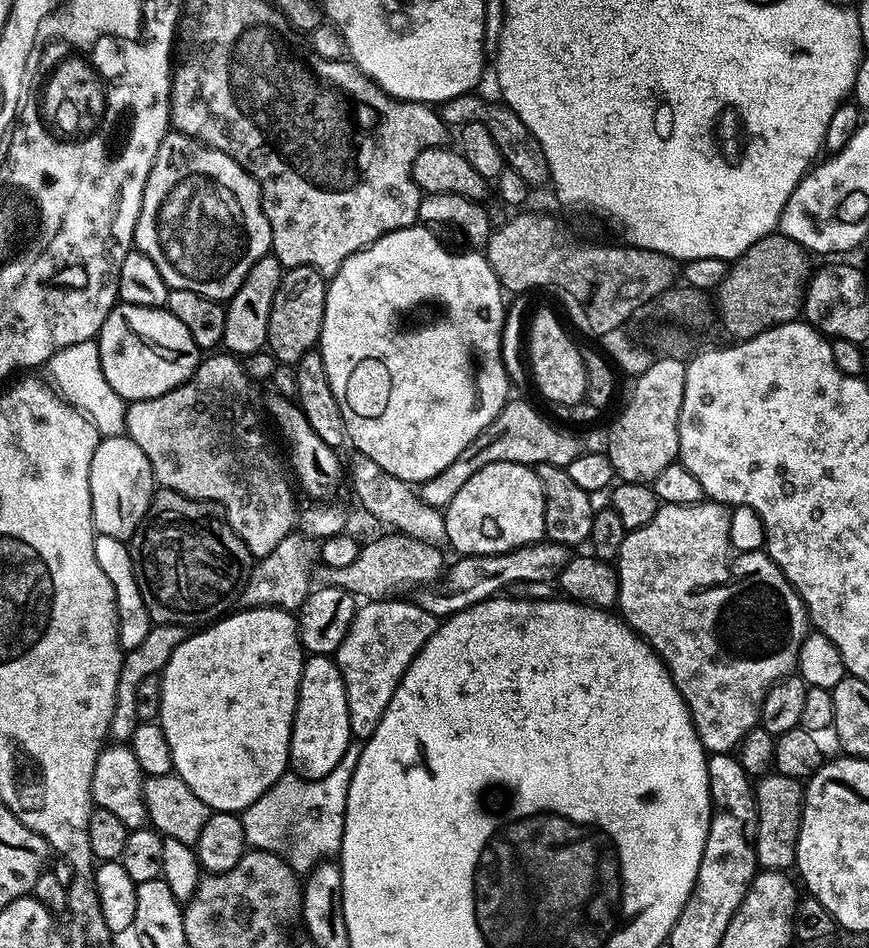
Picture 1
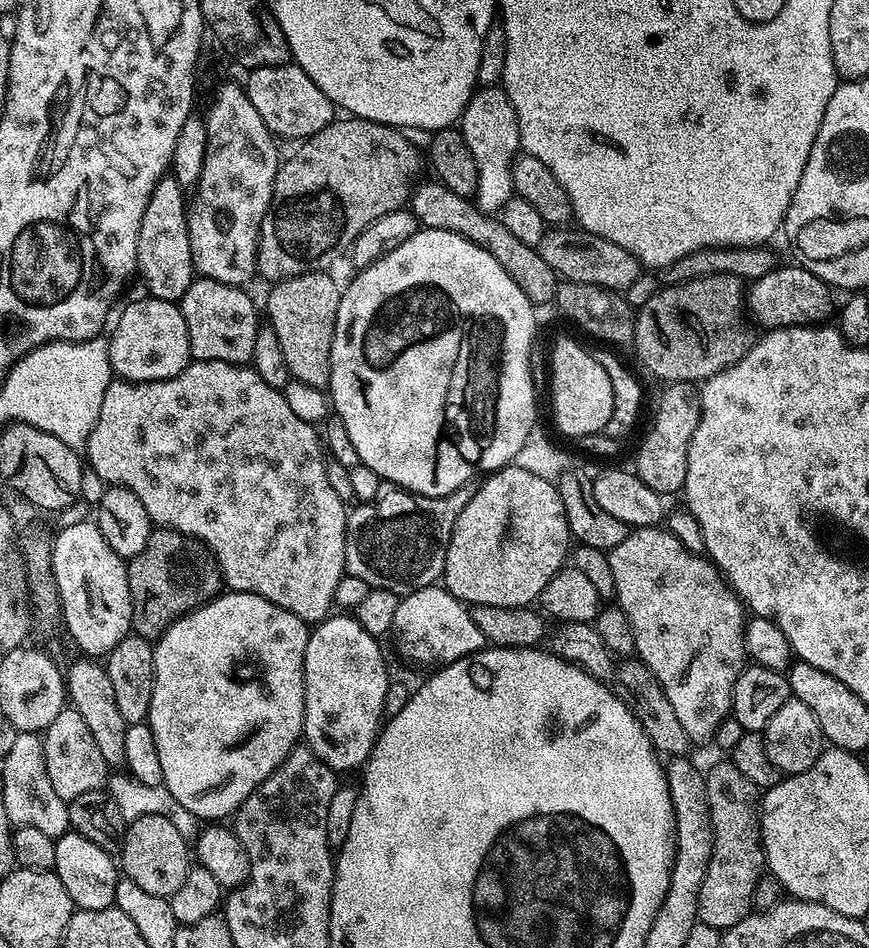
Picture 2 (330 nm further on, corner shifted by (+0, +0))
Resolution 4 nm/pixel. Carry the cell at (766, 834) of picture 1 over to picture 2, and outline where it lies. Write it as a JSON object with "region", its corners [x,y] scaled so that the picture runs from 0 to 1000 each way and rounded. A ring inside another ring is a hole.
{"region":[[[840,804],[814,811],[812,846],[819,868],[819,900],[803,947],[804,974],[837,981],[849,977],[867,961],[870,931],[881,916],[879,889],[875,886],[877,835]]]}

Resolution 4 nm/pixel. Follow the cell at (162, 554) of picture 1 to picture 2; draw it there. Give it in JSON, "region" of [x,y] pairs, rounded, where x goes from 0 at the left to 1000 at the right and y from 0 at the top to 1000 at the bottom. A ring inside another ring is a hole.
{"region":[[[181,556],[176,559],[168,576],[163,576],[160,584],[151,588],[146,596],[152,632],[152,667],[163,672],[170,667],[177,668],[181,673],[188,671],[189,666],[208,650],[214,650],[224,641],[230,641],[239,634],[249,632],[255,620],[253,600],[244,590],[244,583],[229,570],[212,565],[198,557]]]}

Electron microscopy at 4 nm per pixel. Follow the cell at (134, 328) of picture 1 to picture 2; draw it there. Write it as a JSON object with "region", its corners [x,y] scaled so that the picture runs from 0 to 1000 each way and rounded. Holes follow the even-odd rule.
{"region":[[[165,314],[147,321],[133,338],[133,347],[124,359],[129,391],[135,398],[153,403],[194,401],[219,383],[216,349],[206,320]]]}

